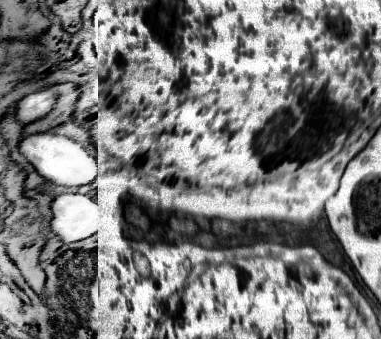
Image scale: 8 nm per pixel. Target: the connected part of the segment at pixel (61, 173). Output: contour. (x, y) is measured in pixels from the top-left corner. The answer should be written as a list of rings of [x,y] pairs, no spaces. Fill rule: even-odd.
[[[38,133],[38,135],[28,135],[20,141],[20,153],[28,159],[28,163],[34,165],[34,169],[54,185],[64,185],[64,187],[82,187],[90,185],[100,177],[102,169],[96,157],[92,157],[80,143],[60,137],[54,133]]]

